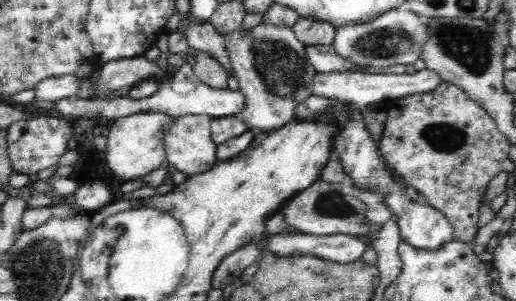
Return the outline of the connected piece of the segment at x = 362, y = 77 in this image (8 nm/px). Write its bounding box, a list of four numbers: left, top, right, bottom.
[312,68,442,108]

